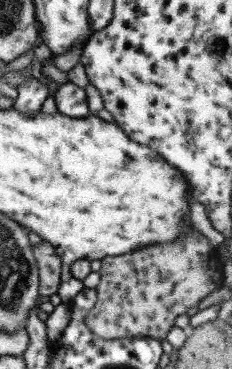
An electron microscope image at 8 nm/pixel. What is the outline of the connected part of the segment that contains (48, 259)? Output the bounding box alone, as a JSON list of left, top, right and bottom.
[30,244,62,299]

